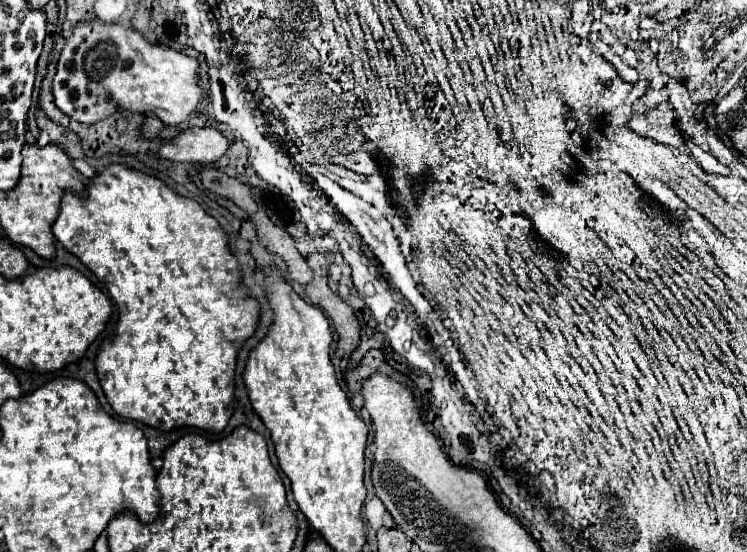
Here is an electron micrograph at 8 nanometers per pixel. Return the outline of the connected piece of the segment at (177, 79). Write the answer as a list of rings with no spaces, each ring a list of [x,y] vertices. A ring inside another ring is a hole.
[[[91,22],[91,24],[79,24],[73,36],[67,40],[59,56],[57,72],[53,78],[53,96],[61,112],[65,112],[67,116],[83,124],[99,122],[101,118],[107,118],[113,112],[131,110],[131,112],[155,114],[167,126],[171,124],[177,126],[177,124],[183,124],[199,108],[203,88],[199,80],[197,58],[191,58],[183,52],[175,52],[171,48],[149,44],[137,30],[127,30],[119,24]]]

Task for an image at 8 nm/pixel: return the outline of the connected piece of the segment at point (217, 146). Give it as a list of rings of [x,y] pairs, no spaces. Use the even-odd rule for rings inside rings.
[[[189,128],[169,144],[165,144],[159,154],[173,162],[195,162],[211,164],[223,158],[229,150],[229,140],[215,128]]]

